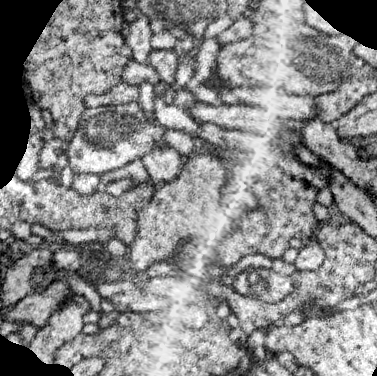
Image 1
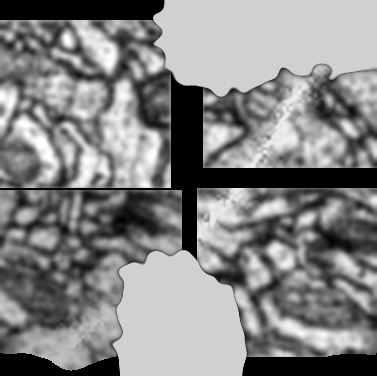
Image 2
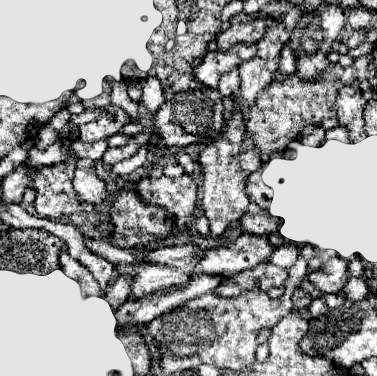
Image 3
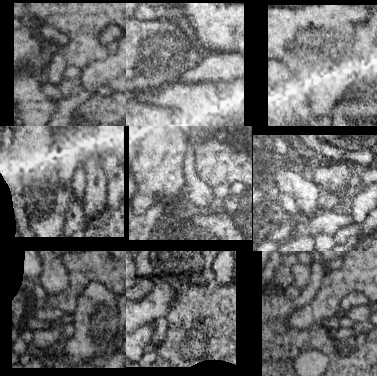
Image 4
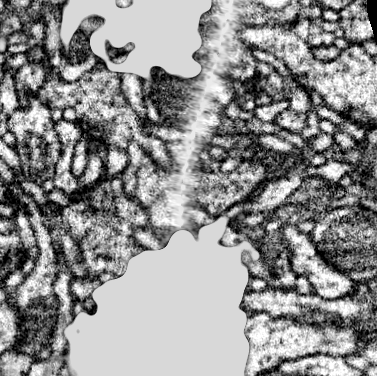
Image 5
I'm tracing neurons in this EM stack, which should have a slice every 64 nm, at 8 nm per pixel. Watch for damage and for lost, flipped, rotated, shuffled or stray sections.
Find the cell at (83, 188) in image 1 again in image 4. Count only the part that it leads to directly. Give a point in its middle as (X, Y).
(75, 219)

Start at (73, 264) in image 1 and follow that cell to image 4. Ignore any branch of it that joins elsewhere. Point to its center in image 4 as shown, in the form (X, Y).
(125, 308)

